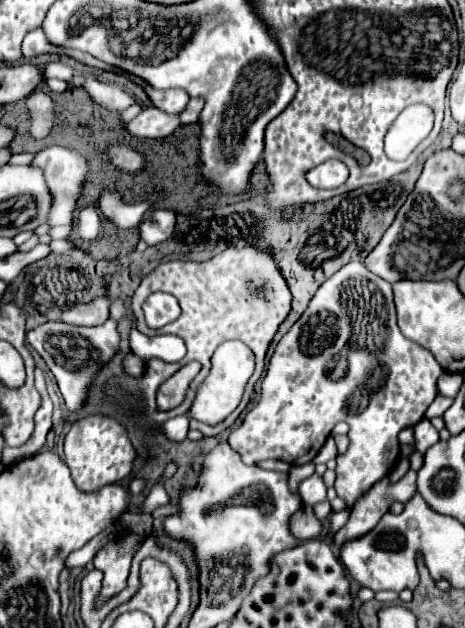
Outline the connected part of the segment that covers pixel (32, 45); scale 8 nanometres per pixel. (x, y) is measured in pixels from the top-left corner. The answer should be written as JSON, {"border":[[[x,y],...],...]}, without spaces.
{"border":[[[34,29],[26,35],[24,43],[22,43],[22,53],[26,59],[32,59],[32,57],[38,57],[38,55],[44,55],[44,53],[56,53],[56,55],[66,55],[68,51],[66,49],[58,49],[58,47],[52,47],[48,41],[46,41],[46,35],[40,31],[40,29]]]}

